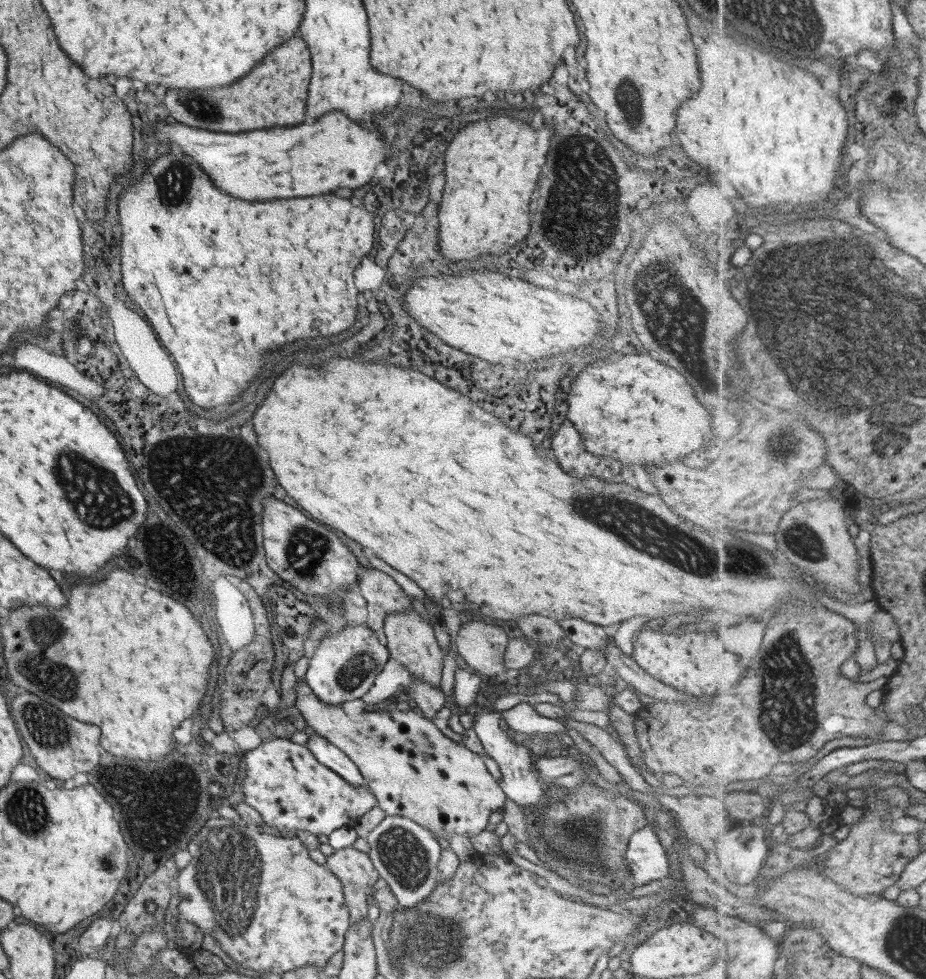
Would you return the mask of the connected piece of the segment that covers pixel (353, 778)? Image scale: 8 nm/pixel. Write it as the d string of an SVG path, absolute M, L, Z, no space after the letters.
M313 733L310 734L305 744L307 752L311 754L317 762L324 764L333 772L336 772L349 786L366 786L366 780L361 776L359 769L349 760L342 750L331 745L325 738Z

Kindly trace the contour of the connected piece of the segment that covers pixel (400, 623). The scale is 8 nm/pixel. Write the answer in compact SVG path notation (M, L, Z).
M412 608L398 610L388 614L382 622L383 632L387 641L386 648L389 652L388 659L395 659L409 672L409 675L417 681L430 684L435 689L441 682L441 669L444 654L439 650L434 632L419 614Z

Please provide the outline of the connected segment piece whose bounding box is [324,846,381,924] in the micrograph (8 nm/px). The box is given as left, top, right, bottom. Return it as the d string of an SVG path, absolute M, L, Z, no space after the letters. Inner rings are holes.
M349 846L335 850L325 857L324 866L341 883L350 924L366 918L367 899L372 895L372 890L381 885L378 872L368 854Z

